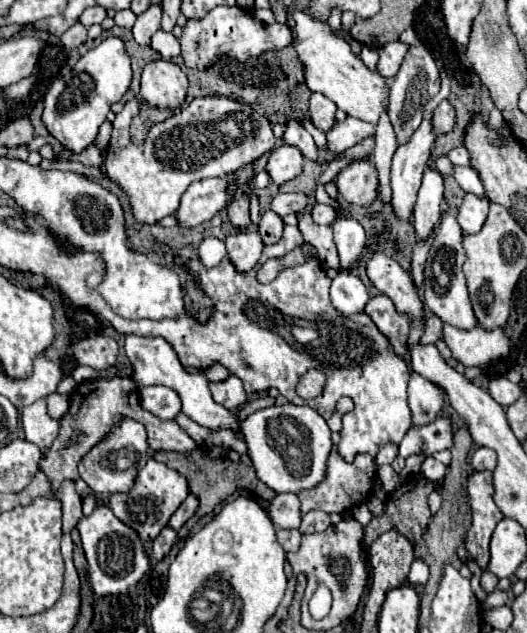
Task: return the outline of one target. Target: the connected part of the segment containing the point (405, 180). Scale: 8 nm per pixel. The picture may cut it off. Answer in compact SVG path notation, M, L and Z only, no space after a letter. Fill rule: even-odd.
M430 114L424 116L420 128L414 132L408 144L398 146L392 158L392 208L396 218L412 220L422 170L432 154L436 134L432 132Z

